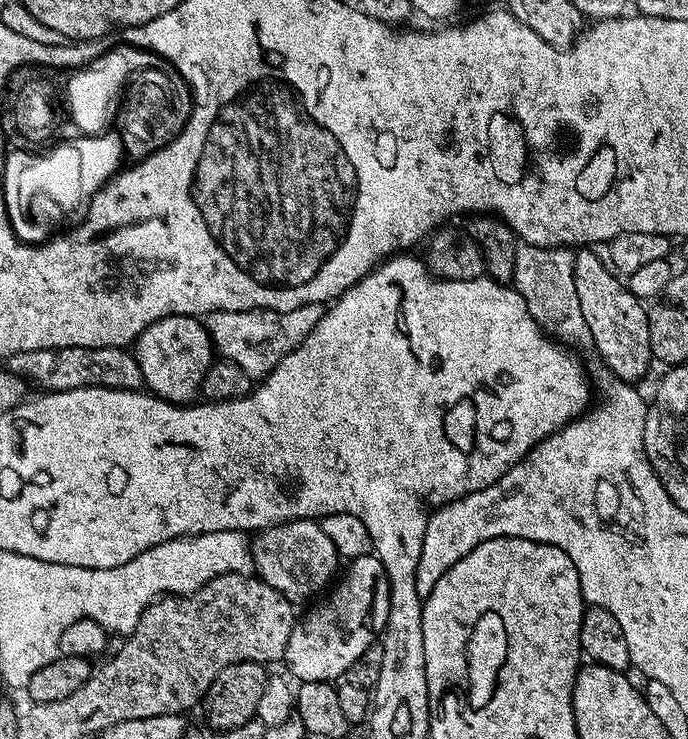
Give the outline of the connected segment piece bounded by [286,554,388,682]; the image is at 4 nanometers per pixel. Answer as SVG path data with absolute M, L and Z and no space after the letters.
M374 554L353 560L347 567L348 573L345 574L344 581L331 589L332 597L325 604L318 605L313 616L301 615L292 628L286 665L297 676L297 681L332 682L343 677L347 668L374 642L372 628L367 624L368 611L372 608L372 600L385 599L388 575Z

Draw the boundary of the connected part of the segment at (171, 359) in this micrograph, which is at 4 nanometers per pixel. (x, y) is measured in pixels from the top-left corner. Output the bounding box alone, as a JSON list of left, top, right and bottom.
[134,316,214,406]

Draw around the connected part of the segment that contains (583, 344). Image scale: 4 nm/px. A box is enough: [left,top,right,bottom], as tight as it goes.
[512,243,592,350]

